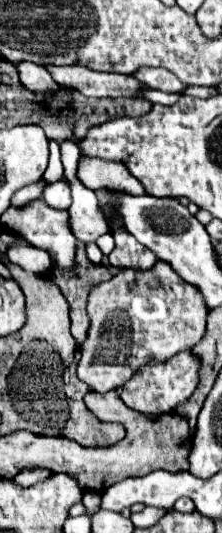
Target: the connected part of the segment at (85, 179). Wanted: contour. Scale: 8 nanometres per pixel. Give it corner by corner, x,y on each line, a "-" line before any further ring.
79,157
77,177
87,189
115,189
125,191
133,195
143,195
143,185
127,171
123,163
117,161
105,161
99,157

